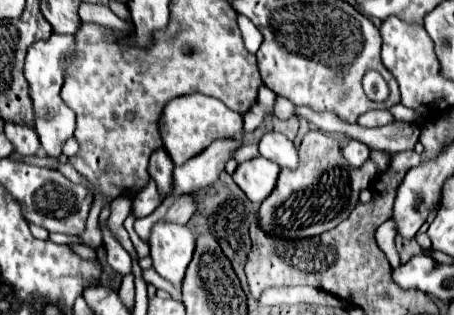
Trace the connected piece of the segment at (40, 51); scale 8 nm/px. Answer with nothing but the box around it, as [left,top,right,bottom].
[24,33,76,157]

